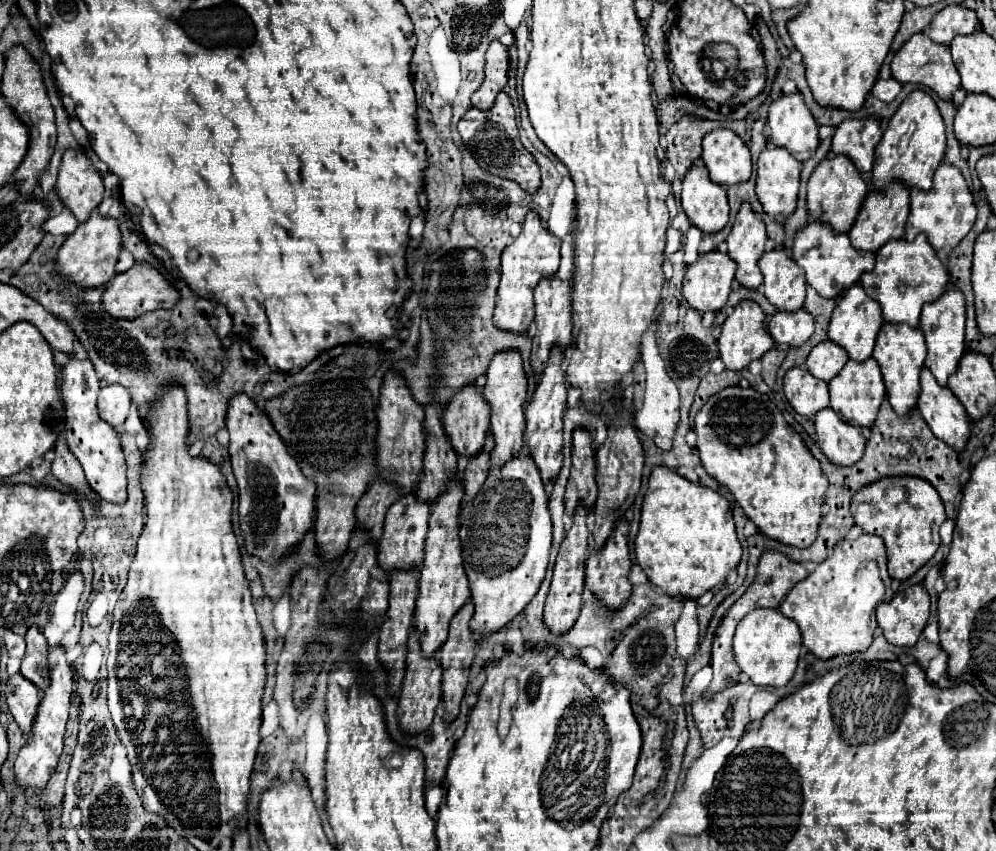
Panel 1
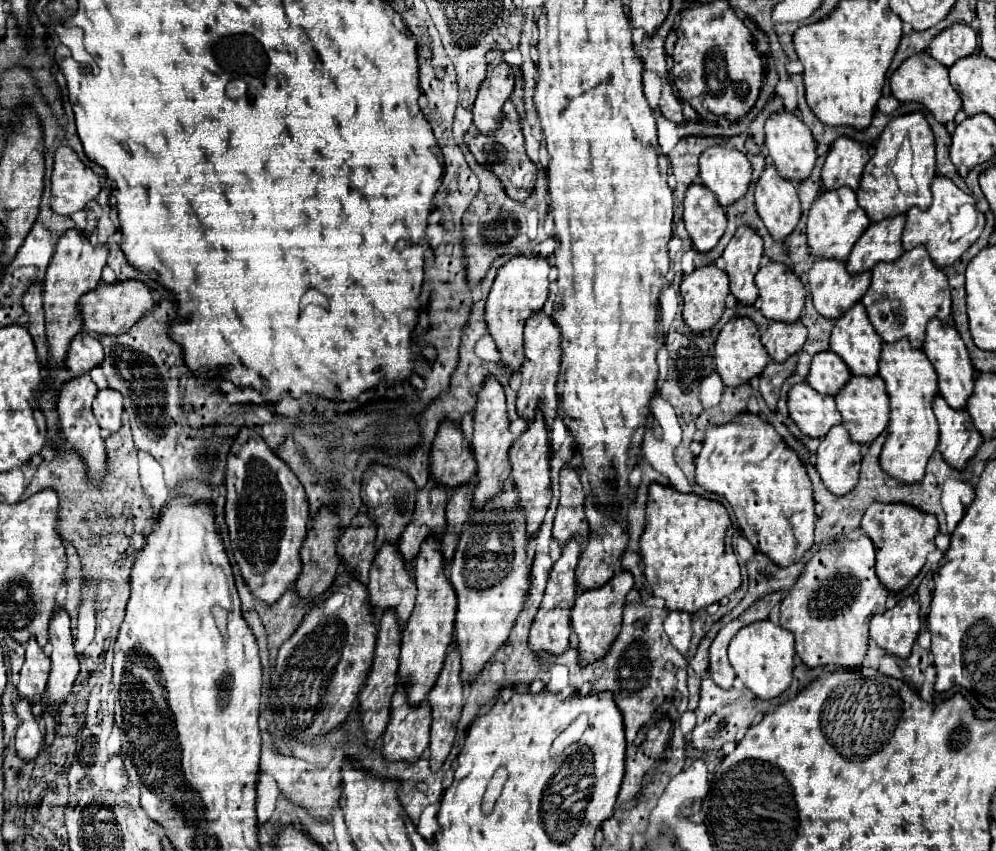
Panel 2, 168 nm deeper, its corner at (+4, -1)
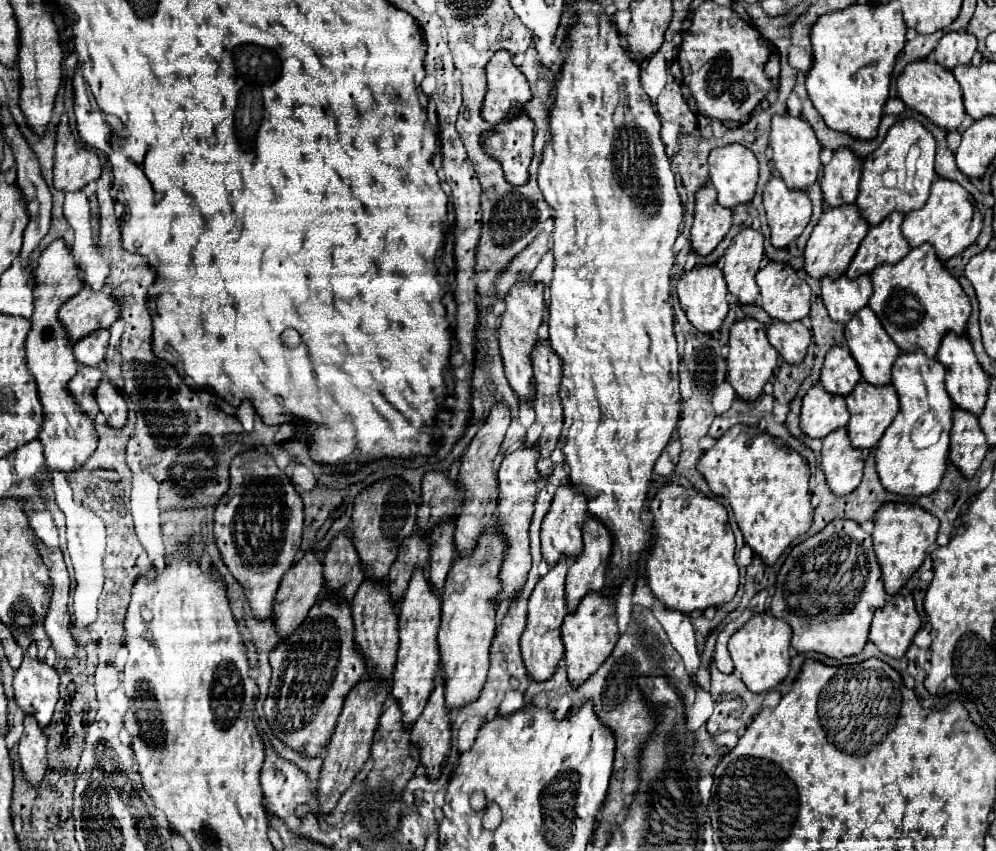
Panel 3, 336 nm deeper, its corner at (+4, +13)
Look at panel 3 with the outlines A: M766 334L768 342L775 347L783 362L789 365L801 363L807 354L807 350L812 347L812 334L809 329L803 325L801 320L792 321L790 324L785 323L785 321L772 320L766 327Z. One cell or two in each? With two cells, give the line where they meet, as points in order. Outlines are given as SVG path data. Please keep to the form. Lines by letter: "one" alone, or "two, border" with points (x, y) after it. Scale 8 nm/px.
A: one

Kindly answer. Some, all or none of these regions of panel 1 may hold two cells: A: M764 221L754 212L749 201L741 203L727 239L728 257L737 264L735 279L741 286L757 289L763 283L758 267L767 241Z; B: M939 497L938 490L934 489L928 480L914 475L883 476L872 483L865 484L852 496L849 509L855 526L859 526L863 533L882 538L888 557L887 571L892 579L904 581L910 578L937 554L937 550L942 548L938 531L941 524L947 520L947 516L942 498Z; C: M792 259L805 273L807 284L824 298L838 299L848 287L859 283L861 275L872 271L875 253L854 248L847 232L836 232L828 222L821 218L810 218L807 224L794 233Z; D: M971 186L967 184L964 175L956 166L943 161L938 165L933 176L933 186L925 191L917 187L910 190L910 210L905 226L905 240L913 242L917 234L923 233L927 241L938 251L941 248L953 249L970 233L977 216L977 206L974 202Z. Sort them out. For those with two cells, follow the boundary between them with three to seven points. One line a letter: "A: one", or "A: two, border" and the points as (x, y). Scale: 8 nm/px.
A: one
B: one
C: one
D: one

